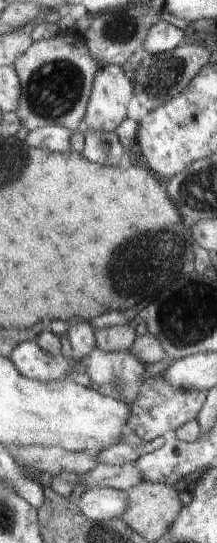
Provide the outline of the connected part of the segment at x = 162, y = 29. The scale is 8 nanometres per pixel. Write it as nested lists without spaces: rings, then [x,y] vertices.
[[[157,20],[146,32],[145,38],[140,48],[148,53],[169,52],[174,45],[182,43],[188,30],[174,27],[173,24],[166,23],[165,20]]]

